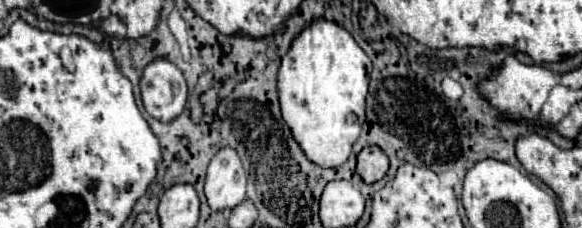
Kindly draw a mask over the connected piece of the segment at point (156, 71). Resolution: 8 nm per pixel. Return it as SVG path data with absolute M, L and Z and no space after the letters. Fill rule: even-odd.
M156 58L140 78L142 104L160 122L172 122L184 110L188 88L182 72L168 60Z

